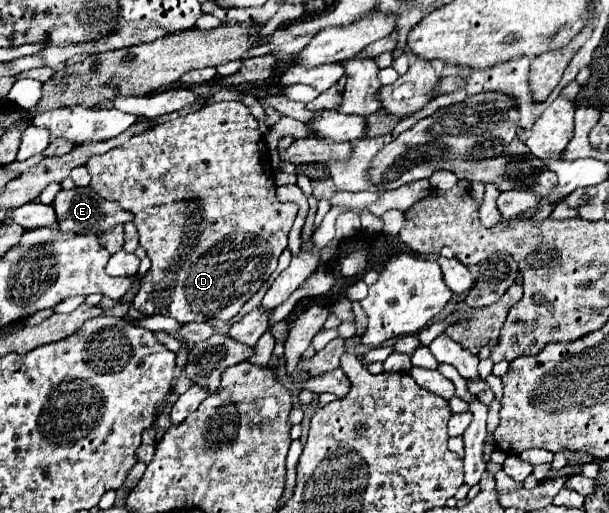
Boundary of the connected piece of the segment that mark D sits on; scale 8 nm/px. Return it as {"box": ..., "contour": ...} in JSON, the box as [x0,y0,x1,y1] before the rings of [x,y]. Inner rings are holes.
{"box":[87,102,299,324],"contour":[[[215,102],[209,104],[205,108],[201,108],[199,112],[181,116],[177,120],[171,122],[163,122],[157,124],[155,128],[133,136],[129,142],[115,146],[113,150],[109,150],[107,154],[95,156],[87,162],[87,170],[91,174],[91,184],[95,188],[95,192],[105,198],[105,200],[113,200],[117,204],[121,204],[121,208],[127,208],[129,212],[135,214],[135,226],[139,230],[139,244],[147,250],[147,256],[151,258],[151,270],[141,278],[141,288],[133,300],[133,308],[145,316],[151,314],[163,314],[169,318],[175,318],[179,324],[189,324],[189,322],[207,322],[211,318],[217,320],[231,320],[241,306],[261,288],[261,284],[273,274],[275,266],[277,266],[277,258],[279,254],[285,250],[287,246],[287,236],[289,230],[293,226],[293,220],[297,216],[299,206],[293,202],[279,202],[275,198],[275,174],[271,168],[271,160],[269,160],[269,148],[257,128],[257,120],[249,114],[247,106],[241,102]],[[181,192],[189,192],[191,198],[183,200]]]}

